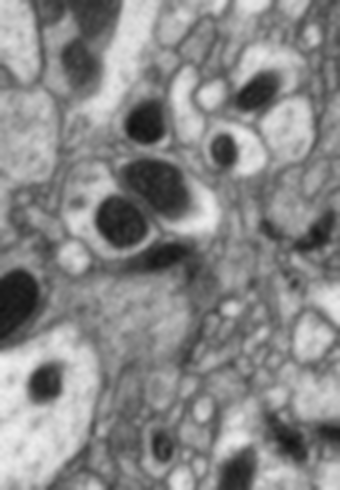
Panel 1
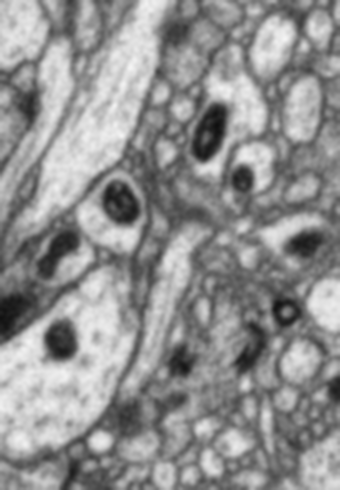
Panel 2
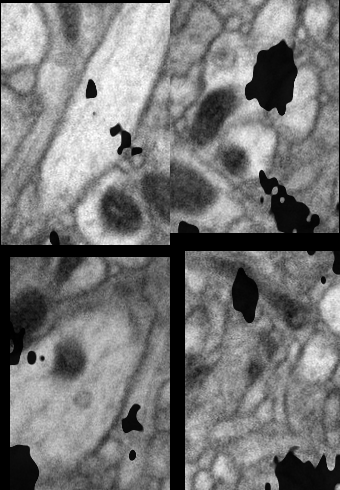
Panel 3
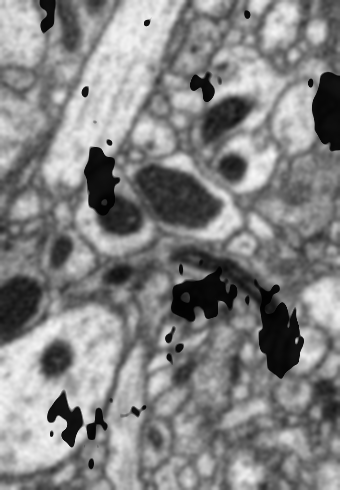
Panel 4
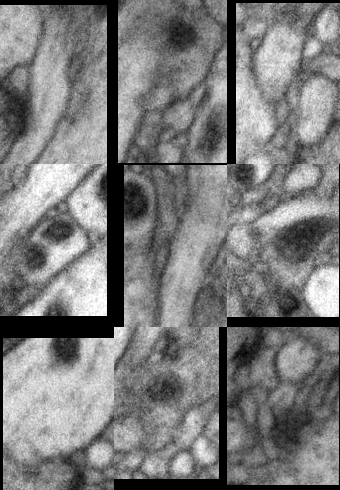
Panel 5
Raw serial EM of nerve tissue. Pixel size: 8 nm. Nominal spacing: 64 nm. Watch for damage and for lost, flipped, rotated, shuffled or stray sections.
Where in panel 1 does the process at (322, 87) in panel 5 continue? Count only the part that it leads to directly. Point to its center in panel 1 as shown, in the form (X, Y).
(288, 127)

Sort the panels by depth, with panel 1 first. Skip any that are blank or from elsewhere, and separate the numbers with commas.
1, 4, 3, 2, 5

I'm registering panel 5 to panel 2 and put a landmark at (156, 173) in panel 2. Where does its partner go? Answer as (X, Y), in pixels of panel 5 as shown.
(167, 175)

